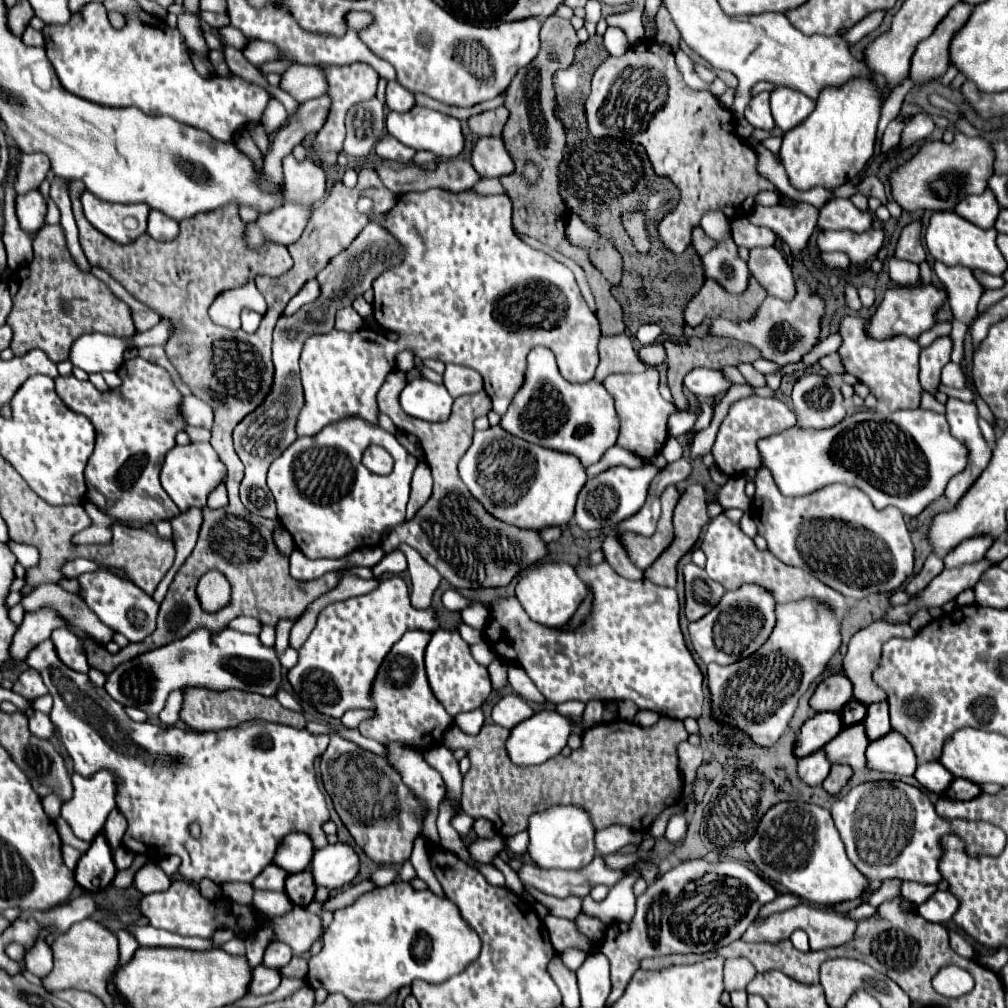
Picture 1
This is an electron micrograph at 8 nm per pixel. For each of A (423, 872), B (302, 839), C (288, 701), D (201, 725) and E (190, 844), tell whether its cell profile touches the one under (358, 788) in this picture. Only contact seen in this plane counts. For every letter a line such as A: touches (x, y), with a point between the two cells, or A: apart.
A: touches (413, 845)
B: apart
C: apart
D: apart
E: touches (325, 749)

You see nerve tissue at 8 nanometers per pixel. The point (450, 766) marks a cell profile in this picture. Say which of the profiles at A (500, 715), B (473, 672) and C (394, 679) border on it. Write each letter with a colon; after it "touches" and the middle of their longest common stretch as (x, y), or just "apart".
A: apart
B: apart
C: touches (430, 748)

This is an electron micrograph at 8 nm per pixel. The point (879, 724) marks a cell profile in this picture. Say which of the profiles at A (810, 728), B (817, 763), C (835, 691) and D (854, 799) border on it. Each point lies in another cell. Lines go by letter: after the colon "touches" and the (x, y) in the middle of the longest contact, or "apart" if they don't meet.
A: apart
B: apart
C: apart
D: apart

